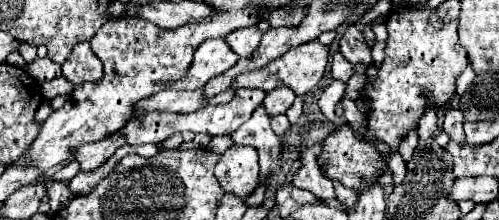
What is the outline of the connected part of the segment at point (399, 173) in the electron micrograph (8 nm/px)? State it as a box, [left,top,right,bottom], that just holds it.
[389,152,405,188]

